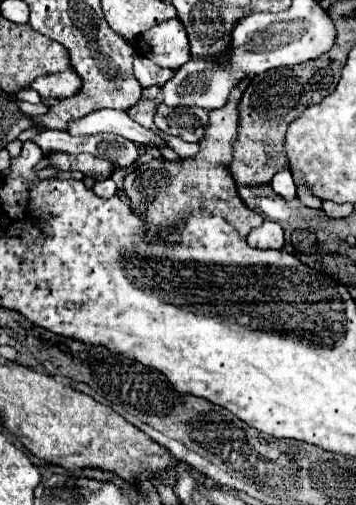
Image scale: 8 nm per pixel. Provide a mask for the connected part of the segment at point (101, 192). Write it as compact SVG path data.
M108 178L108 180L104 180L104 182L96 182L92 190L94 190L100 198L110 198L112 194L118 192L118 188L116 188L116 184L114 184L112 178Z

